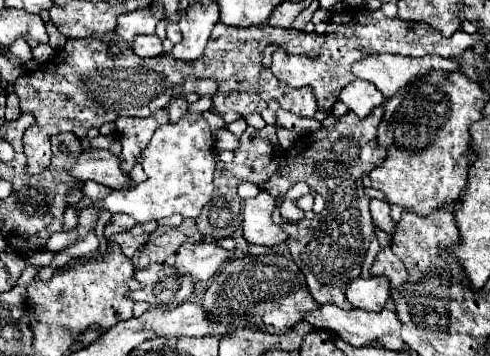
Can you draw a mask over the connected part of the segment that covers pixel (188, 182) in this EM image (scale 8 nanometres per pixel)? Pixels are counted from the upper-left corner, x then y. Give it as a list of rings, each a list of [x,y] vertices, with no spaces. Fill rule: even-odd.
[[[187,113],[179,123],[167,123],[159,127],[143,151],[143,171],[147,173],[147,181],[139,183],[131,191],[111,191],[101,203],[81,209],[81,217],[75,229],[53,233],[47,241],[49,251],[61,251],[65,247],[75,245],[77,241],[85,239],[89,231],[95,231],[101,209],[109,213],[127,213],[135,221],[151,221],[161,217],[171,217],[179,213],[183,217],[197,217],[201,209],[211,201],[213,195],[213,171],[215,171],[215,157],[213,157],[213,137],[209,125],[201,115]]]

